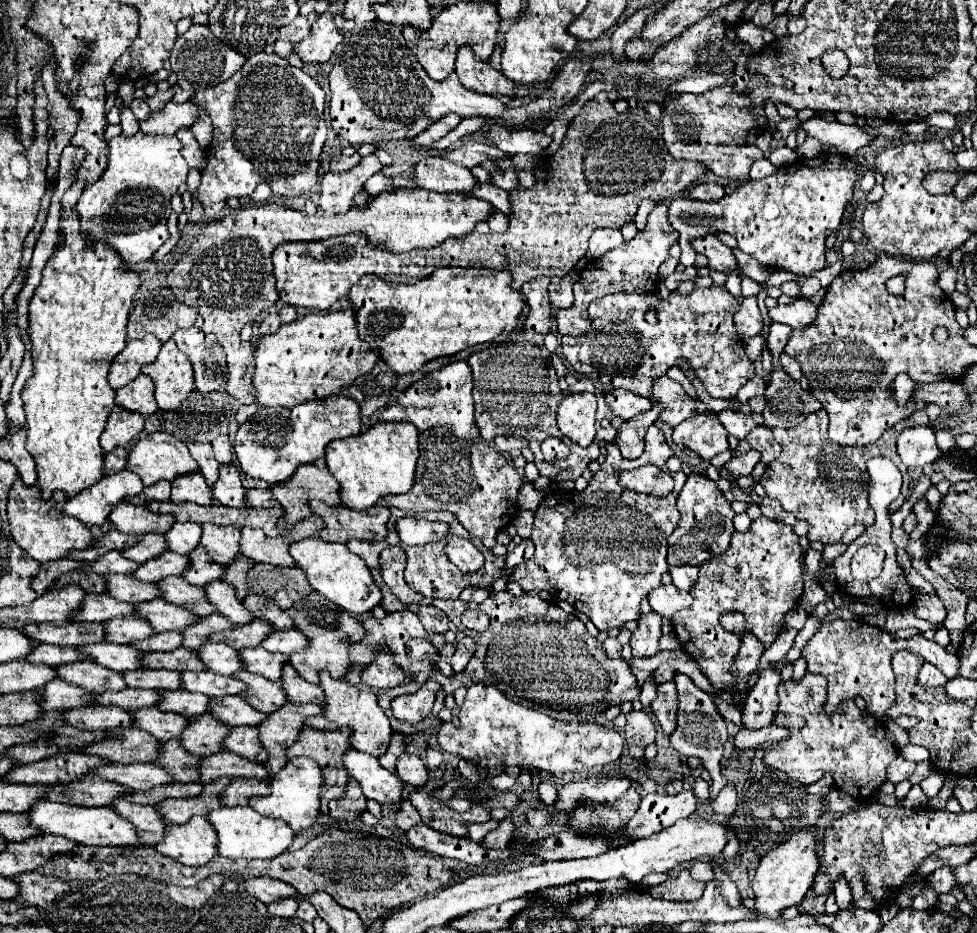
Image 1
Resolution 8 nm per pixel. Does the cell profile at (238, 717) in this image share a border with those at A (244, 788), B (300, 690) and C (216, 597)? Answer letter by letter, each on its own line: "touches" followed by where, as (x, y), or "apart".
A: apart
B: apart
C: apart

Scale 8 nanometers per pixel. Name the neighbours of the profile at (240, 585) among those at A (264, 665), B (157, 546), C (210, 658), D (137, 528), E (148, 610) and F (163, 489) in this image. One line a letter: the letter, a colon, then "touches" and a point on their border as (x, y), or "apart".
A: apart
B: apart
C: apart
D: apart
E: apart
F: apart

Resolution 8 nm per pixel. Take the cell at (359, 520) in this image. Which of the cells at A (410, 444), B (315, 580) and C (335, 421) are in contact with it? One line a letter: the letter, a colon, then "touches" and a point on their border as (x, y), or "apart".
A: touches (360, 510)
B: touches (329, 541)
C: apart

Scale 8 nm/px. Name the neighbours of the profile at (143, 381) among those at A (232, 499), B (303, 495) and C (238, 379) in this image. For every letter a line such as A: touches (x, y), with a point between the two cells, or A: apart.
A: apart
B: apart
C: apart

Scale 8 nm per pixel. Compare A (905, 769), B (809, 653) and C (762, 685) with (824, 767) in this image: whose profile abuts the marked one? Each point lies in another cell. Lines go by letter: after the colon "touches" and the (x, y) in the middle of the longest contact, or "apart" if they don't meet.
A: touches (889, 765)
B: touches (825, 693)
C: touches (778, 703)

